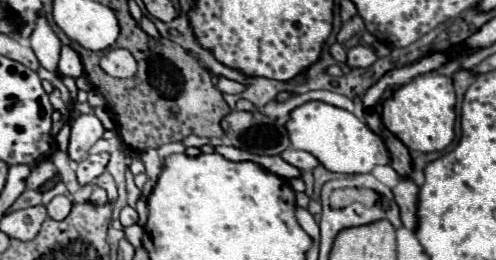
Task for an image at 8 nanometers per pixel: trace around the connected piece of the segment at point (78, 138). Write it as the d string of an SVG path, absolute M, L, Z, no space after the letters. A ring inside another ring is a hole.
M80 114L72 122L72 132L70 132L70 148L68 156L76 162L80 162L86 152L102 138L104 126L94 114Z

